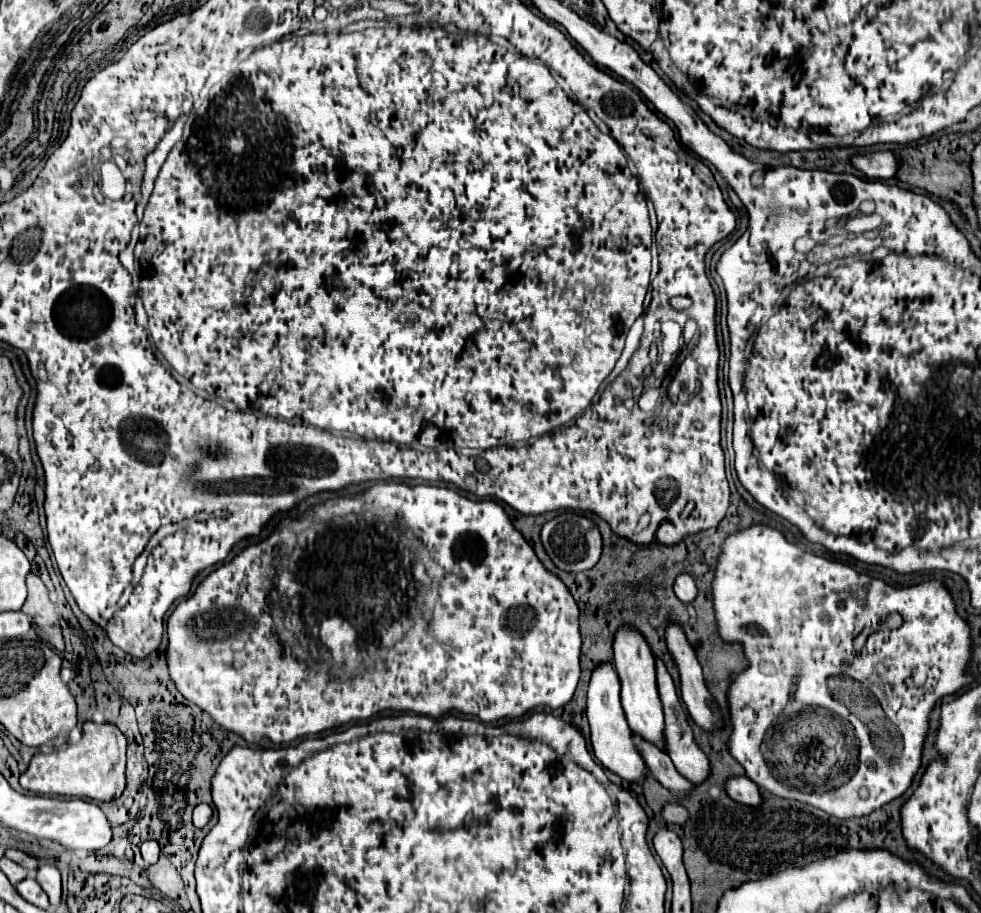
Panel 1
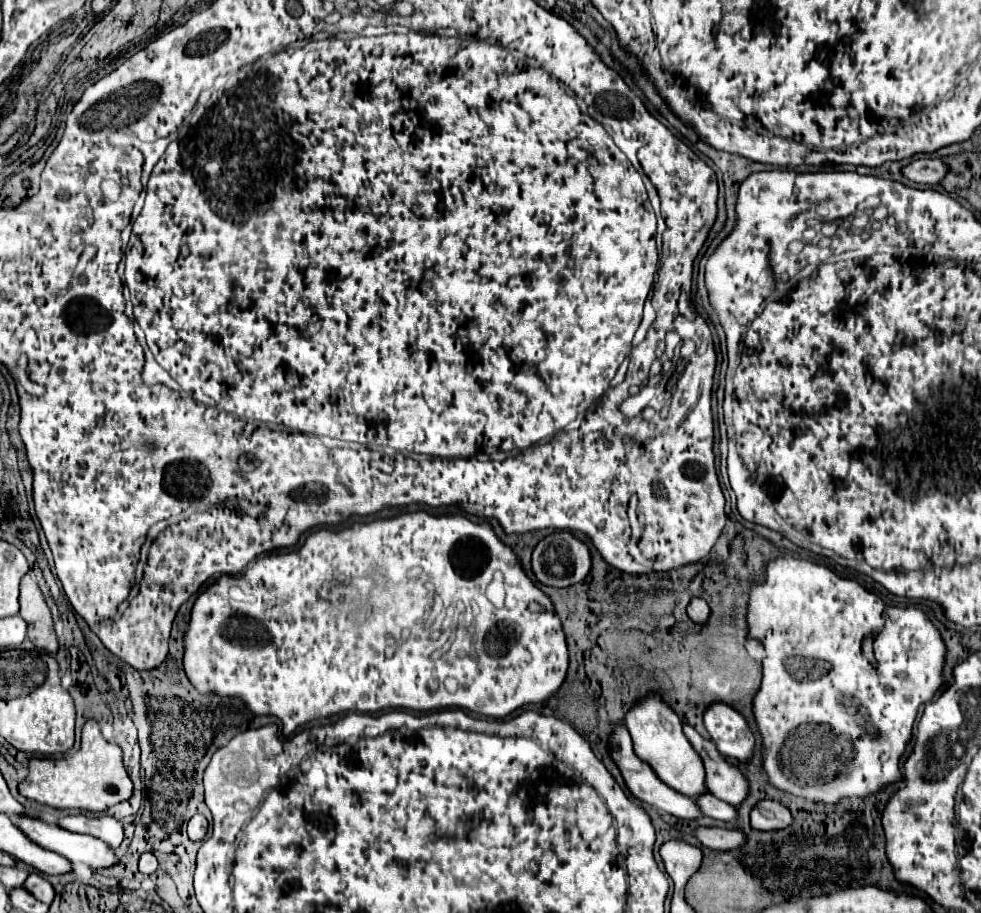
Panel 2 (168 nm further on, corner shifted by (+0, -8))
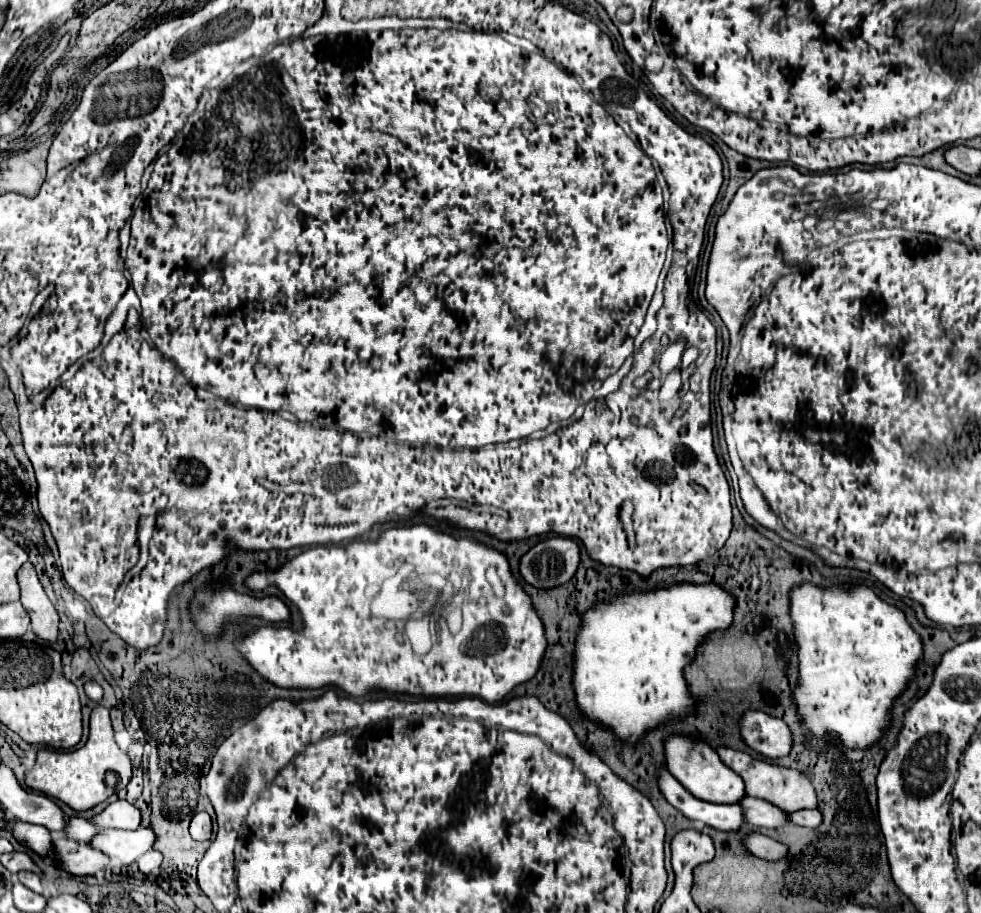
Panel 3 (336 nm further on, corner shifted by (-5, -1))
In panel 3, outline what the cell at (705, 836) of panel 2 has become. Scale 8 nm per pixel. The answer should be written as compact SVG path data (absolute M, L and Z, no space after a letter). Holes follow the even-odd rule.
M761 832L747 834L747 838L743 840L743 846L747 848L749 854L753 854L757 858L763 858L763 860L779 860L787 854L785 844L769 838L769 836L763 836Z

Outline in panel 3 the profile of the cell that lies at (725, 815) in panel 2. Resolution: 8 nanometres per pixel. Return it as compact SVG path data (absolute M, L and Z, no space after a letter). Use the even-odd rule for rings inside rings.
M745 796L745 800L739 800L737 804L739 804L739 806L743 808L743 812L745 812L745 822L749 822L749 824L753 824L753 826L779 828L779 826L785 826L785 824L787 824L785 812L779 810L777 806L765 802L765 800Z

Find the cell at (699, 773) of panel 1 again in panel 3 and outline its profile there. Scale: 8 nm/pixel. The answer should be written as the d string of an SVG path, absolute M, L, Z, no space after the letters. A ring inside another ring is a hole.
M719 746L717 754L721 756L721 762L725 766L729 766L731 770L735 770L743 778L743 782L745 782L745 794L747 796L769 800L769 802L777 804L779 808L785 808L785 812L793 812L793 810L799 810L799 808L815 808L817 806L817 798L815 798L811 780L807 776L799 774L797 770L779 768L779 766L773 766L773 764L757 760L757 758L749 756L747 752L725 748L725 746Z

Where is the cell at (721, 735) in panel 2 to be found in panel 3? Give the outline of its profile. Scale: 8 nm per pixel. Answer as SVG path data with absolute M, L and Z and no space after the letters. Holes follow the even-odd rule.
M747 710L739 718L743 742L765 758L781 758L791 750L791 732L787 724L759 710Z

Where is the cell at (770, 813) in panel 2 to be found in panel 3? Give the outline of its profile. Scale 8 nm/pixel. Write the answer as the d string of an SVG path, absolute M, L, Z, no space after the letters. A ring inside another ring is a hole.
M803 808L803 810L797 810L797 812L789 812L789 822L795 824L795 826L809 826L809 828L815 828L821 824L821 812L819 810L809 810L809 808Z

